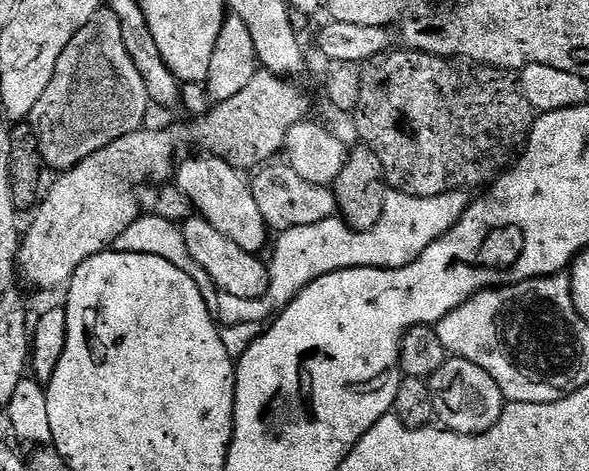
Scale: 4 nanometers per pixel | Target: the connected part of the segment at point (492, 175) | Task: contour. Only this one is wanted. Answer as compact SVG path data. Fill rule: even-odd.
M401 52L382 53L362 65L360 103L352 114L354 125L358 128L359 135L362 136L361 144L373 151L384 167L387 186L400 193L416 195L417 197L431 197L432 195L444 195L445 193L471 191L470 189L479 188L478 190L481 190L497 181L507 169L515 164L516 158L526 148L526 140L530 138L530 128L534 126L536 120L535 109L523 95L519 82L509 72L501 69L491 69L489 65L475 65L461 59L437 57L431 53Z

